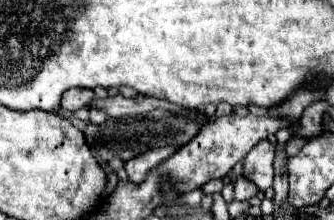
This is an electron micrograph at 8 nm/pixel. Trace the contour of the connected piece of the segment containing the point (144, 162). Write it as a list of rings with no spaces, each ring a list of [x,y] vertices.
[[[175,146],[153,148],[153,150],[147,150],[147,152],[143,152],[143,154],[135,156],[135,158],[131,158],[131,160],[127,160],[127,162],[125,162],[125,170],[127,170],[127,174],[129,174],[129,180],[131,180],[131,182],[137,182],[137,184],[143,182],[145,176],[147,176],[147,172],[149,172],[153,166],[161,164],[165,158],[169,158],[173,152],[175,152]]]

